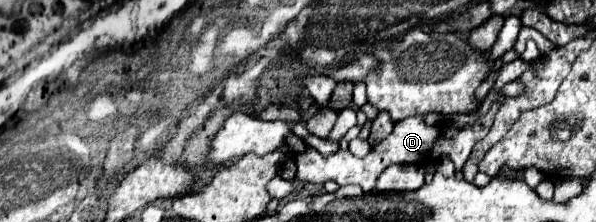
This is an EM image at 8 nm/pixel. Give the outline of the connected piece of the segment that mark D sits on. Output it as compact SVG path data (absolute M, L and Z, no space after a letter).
M499 97L493 107L489 109L487 115L479 117L473 125L469 127L463 127L463 129L455 129L455 127L429 127L425 125L423 117L415 115L415 117L409 117L409 119L403 119L399 123L395 123L391 135L387 139L383 139L377 147L373 147L363 159L357 159L353 157L349 151L335 151L327 157L323 157L317 149L313 147L307 147L303 153L297 153L295 155L295 163L297 163L297 179L301 181L309 181L309 183L327 183L327 181L335 181L337 185L359 185L363 191L373 191L375 189L375 181L377 177L389 167L389 165L395 165L395 163L419 163L419 165L425 165L429 161L435 161L439 159L441 155L449 155L451 161L455 163L455 169L461 171L463 163L467 161L473 145L485 137L485 133L489 131L491 123L493 123L493 117L499 109L499 101L503 97Z

